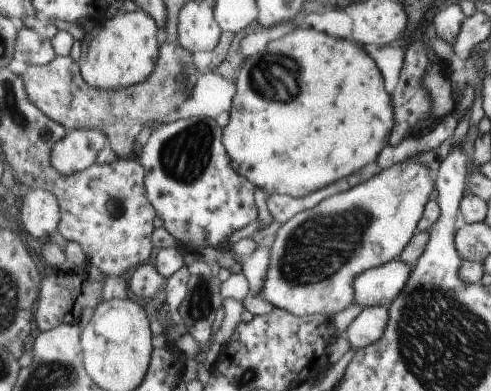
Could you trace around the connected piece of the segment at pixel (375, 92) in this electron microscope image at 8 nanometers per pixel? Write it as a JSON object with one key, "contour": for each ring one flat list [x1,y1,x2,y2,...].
{"contour":[[304,26,296,29,294,33,290,33,288,37,280,39,280,41,272,41,264,49,253,56,246,58,241,67,237,71,237,93,230,112,231,118,228,124,223,128,224,147,228,154,232,157,235,169,239,171,243,177,250,179,254,186,263,190,267,195,280,193,281,195,290,195,294,198,304,198,312,193,316,193,320,189,326,188,334,181,360,171,364,165,372,163,380,151,388,145,392,127,396,127,396,117,394,117,394,107,392,107,392,97,388,95,386,87,384,87,384,77,380,75,380,69,376,65,376,61,358,45,354,40,336,39,328,33,312,29,312,27]]}

